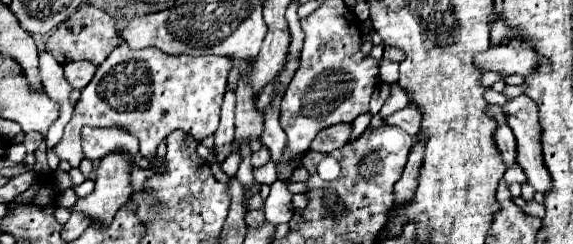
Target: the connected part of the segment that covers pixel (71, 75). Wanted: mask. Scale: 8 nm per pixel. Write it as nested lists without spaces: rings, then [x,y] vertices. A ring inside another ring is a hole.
[[[75,61],[75,63],[67,63],[65,65],[65,79],[71,83],[73,89],[83,89],[89,85],[89,81],[93,79],[97,71],[97,65],[89,63],[89,61]]]

